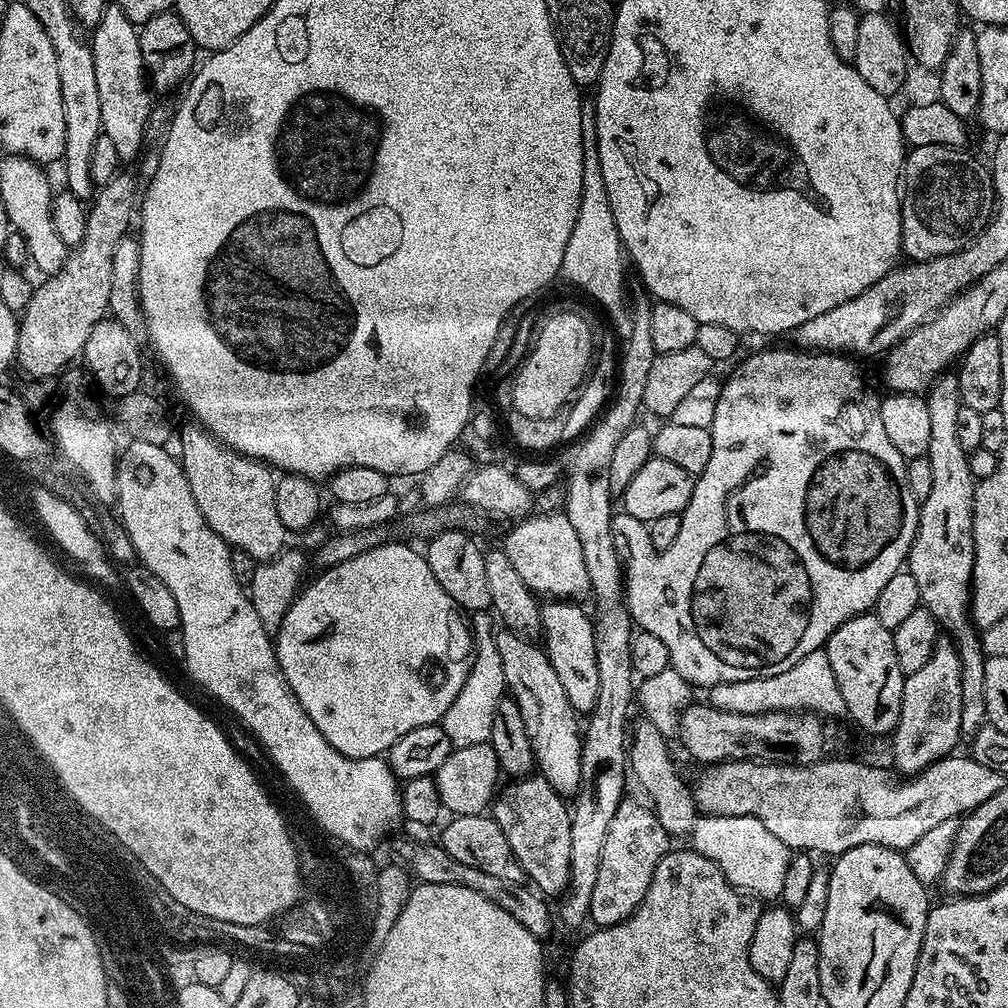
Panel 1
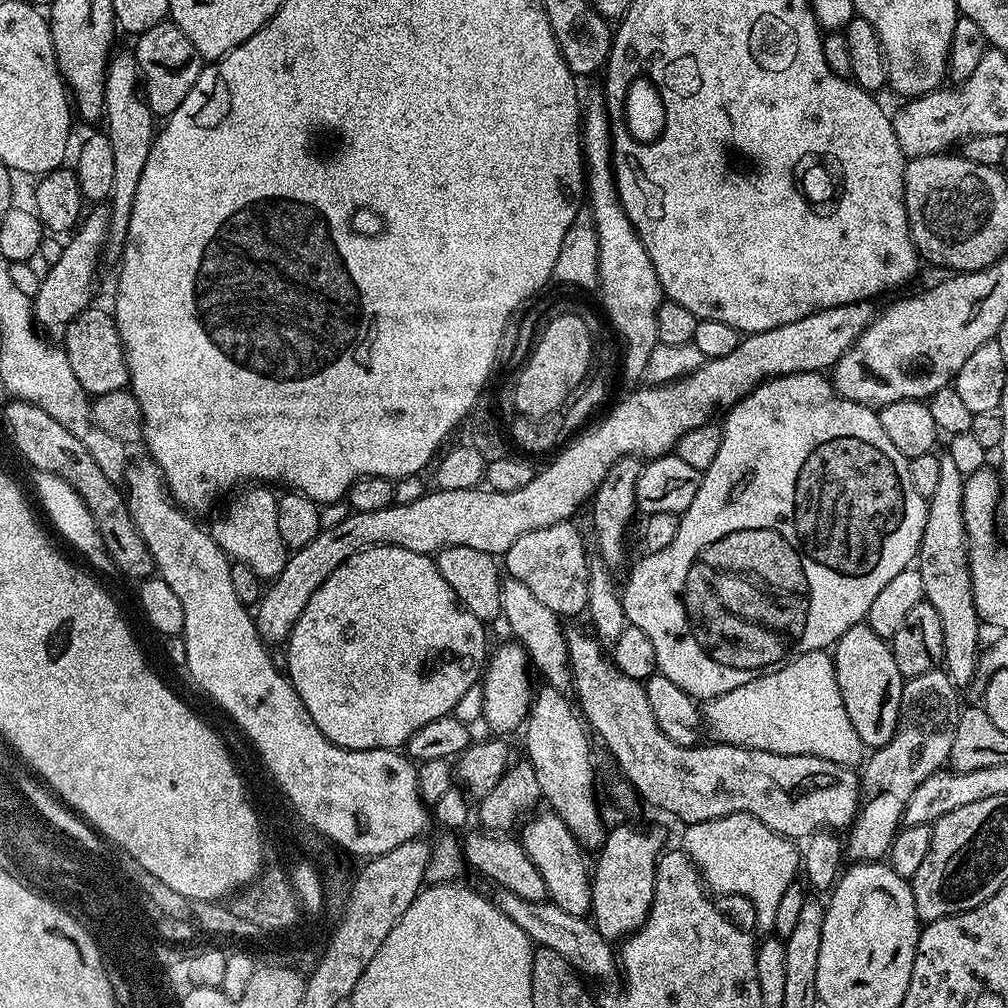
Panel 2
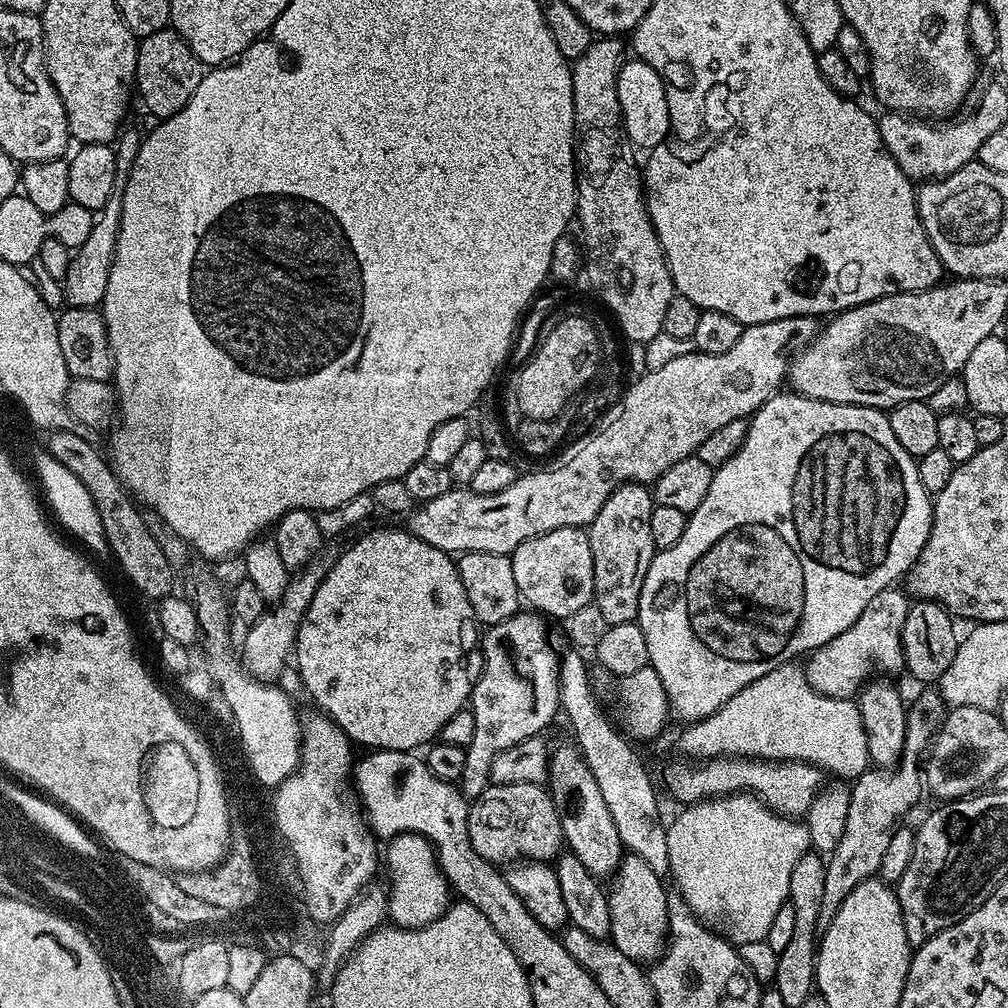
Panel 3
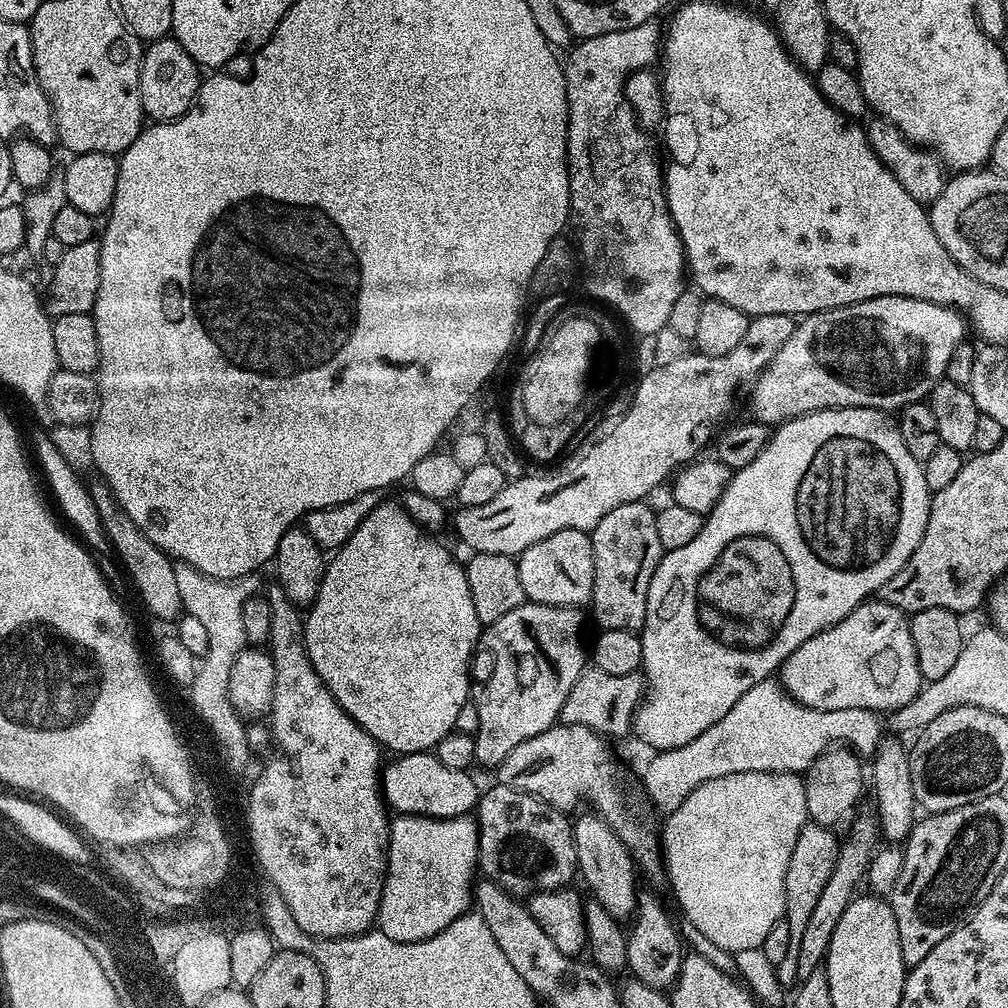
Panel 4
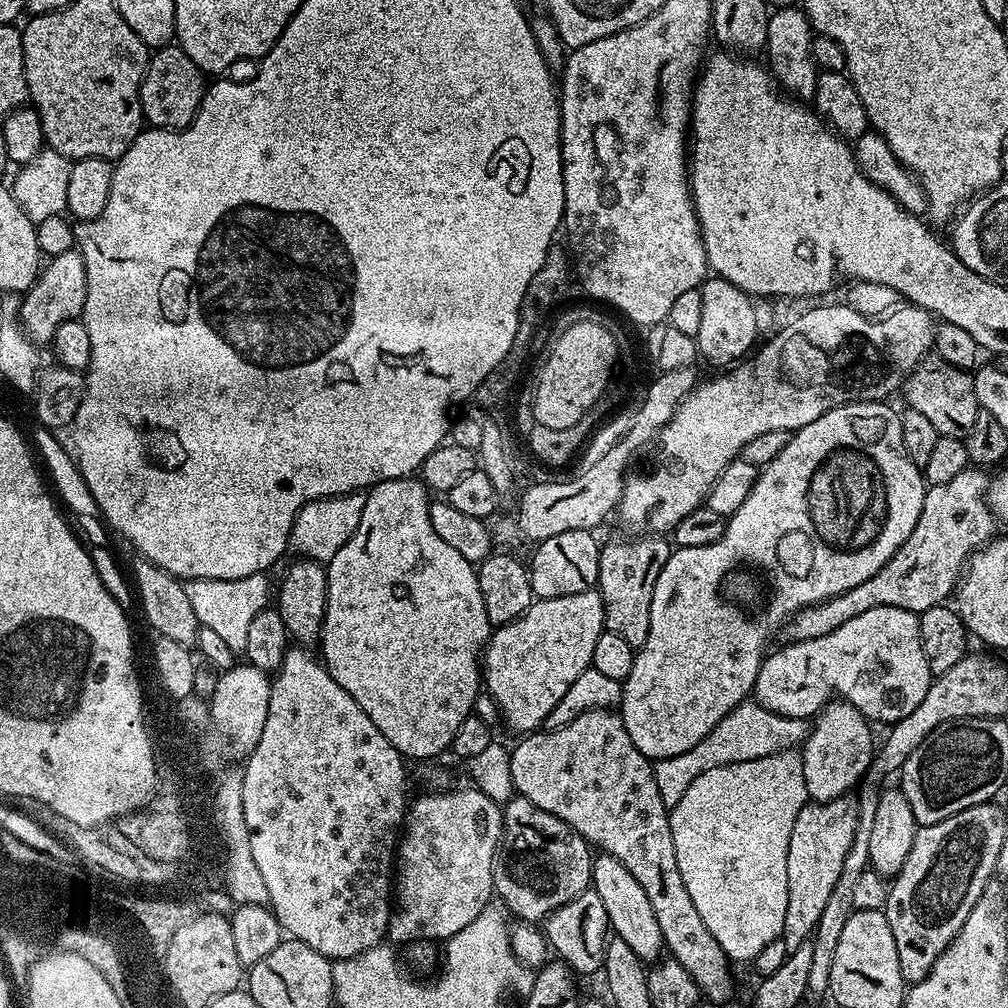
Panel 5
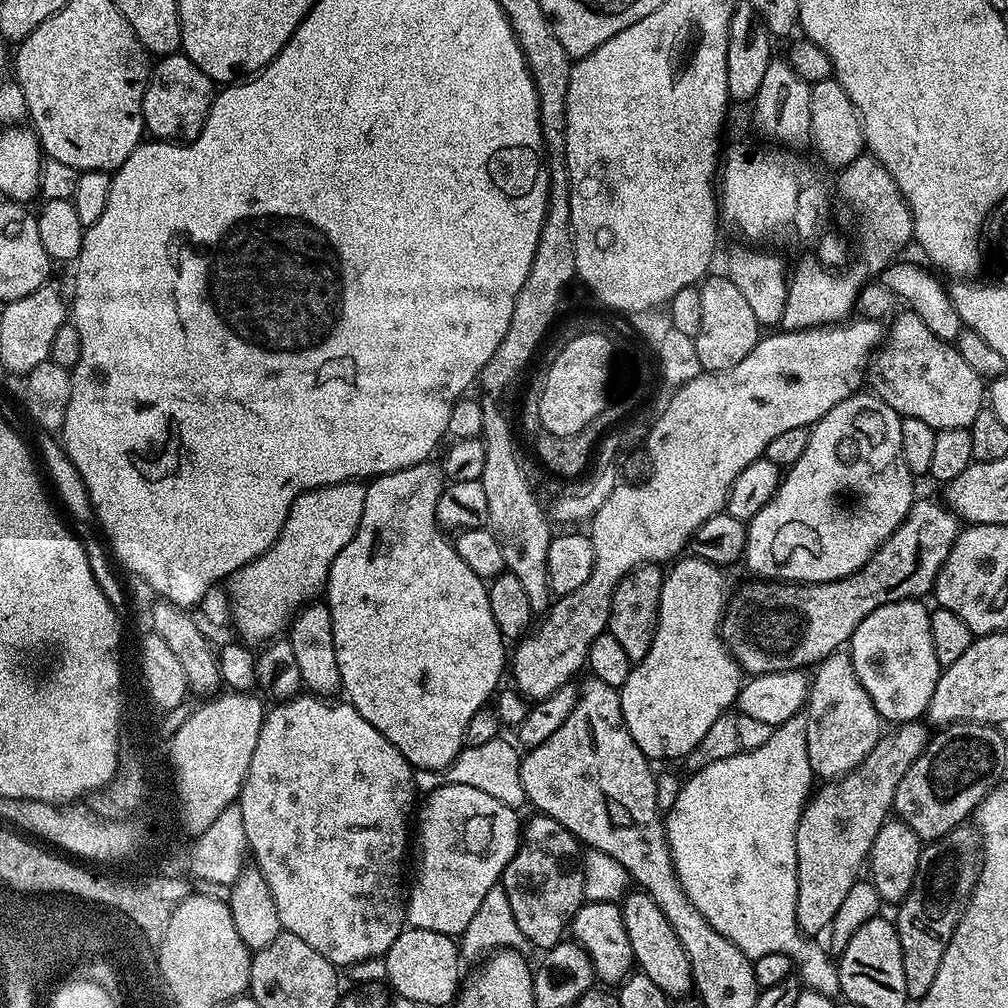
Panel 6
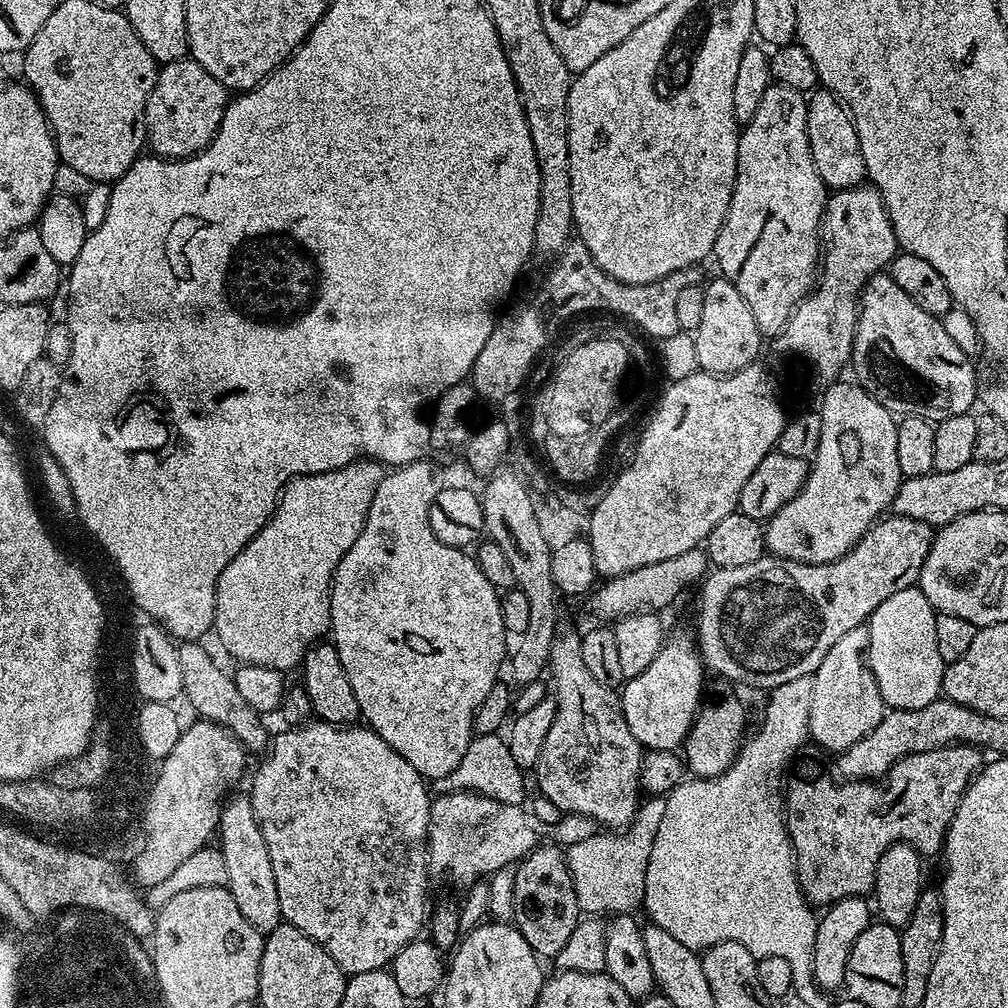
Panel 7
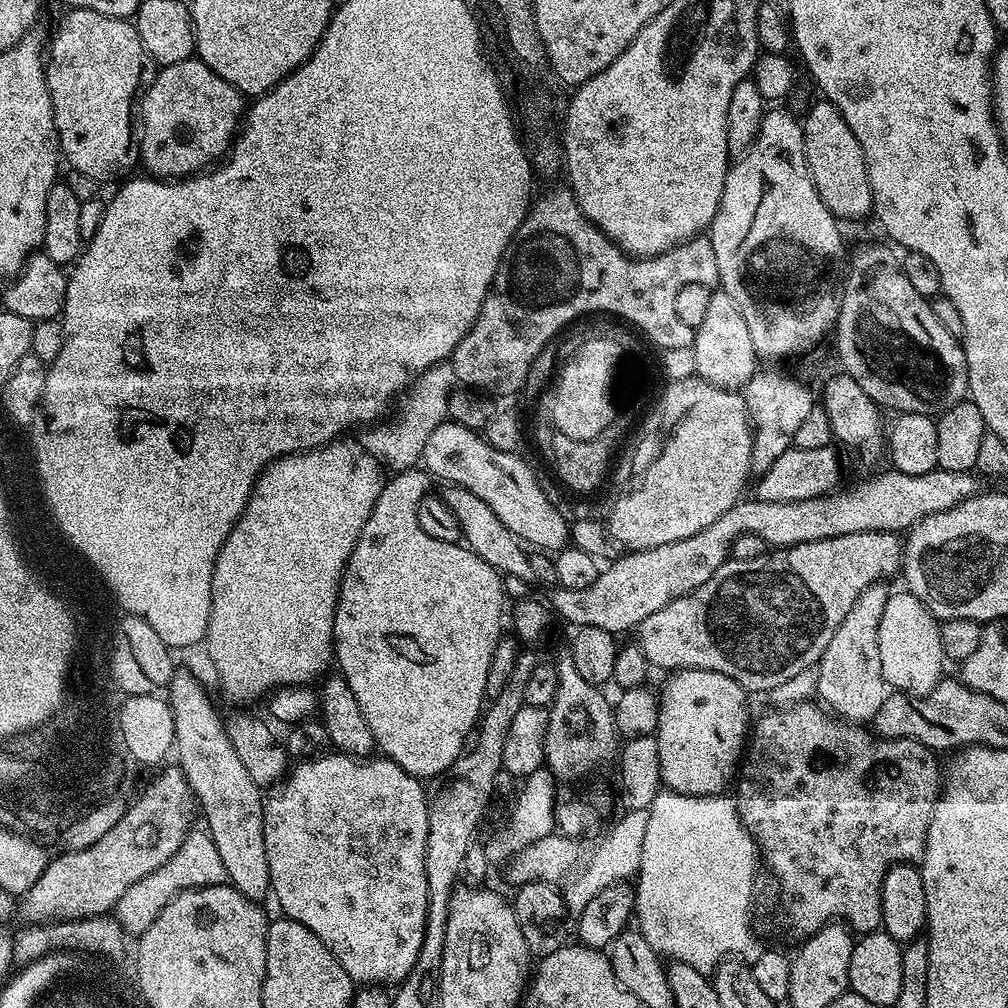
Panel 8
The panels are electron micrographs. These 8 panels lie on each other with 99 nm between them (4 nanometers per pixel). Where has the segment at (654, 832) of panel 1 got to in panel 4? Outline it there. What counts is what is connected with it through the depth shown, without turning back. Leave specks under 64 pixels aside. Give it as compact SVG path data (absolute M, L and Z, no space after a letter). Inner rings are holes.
M644 890L639 893L630 924L632 929L629 927L626 932L627 971L637 976L642 982L646 982L646 986L654 986L661 990L671 989L682 970L682 962L686 955L677 921L675 919L672 921L671 916L664 909L663 902L654 893Z

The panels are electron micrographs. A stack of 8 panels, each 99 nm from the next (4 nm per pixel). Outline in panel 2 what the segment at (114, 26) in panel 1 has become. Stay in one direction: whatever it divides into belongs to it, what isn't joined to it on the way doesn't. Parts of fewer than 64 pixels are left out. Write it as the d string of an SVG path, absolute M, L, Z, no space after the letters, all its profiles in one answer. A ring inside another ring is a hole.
M131 51L119 52L111 57L104 83L102 124L108 127L105 128L106 135L114 150L114 190L110 197L112 224L108 227L108 241L102 253L105 265L115 265L124 254L124 243L130 230L130 214L134 210L134 194L138 194L138 181L142 178L146 158L150 158L158 131L157 125L152 125L154 117L142 95L140 70L136 66L135 55Z

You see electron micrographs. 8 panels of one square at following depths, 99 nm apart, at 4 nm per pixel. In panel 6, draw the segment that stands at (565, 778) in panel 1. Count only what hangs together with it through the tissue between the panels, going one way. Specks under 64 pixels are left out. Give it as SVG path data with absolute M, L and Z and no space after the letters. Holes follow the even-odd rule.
M632 890L625 895L620 905L627 937L630 938L633 961L639 971L655 982L670 998L689 995L693 991L693 971L690 970L689 956L658 904L647 892Z

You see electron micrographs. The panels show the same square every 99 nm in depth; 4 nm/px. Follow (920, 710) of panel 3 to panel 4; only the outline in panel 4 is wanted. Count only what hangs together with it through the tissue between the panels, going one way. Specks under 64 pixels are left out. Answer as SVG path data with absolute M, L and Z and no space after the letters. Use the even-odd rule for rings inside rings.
M868 811L858 816L851 821L853 824L848 837L843 837L838 862L834 862L834 870L830 870L830 879L826 882L822 894L818 894L818 903L806 922L806 931L802 933L802 946L798 946L798 977L801 981L809 978L815 968L821 967L827 957L830 938L834 938L834 926L838 926L838 921L842 919L846 906L850 906L850 902L857 895L856 887L859 884L861 887L865 883L872 853L877 851L876 840L881 839L881 834L875 815Z

